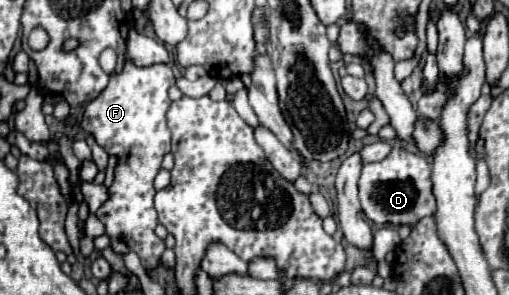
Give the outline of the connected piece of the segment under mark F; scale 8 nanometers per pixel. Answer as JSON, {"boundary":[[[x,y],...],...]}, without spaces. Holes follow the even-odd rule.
{"boundary":[[[127,61],[123,71],[111,77],[109,85],[85,107],[81,117],[81,127],[87,133],[93,133],[97,143],[109,155],[119,157],[115,179],[111,183],[111,197],[107,203],[103,203],[103,207],[97,209],[95,215],[105,225],[113,249],[121,255],[129,249],[135,251],[147,269],[155,267],[165,251],[163,239],[153,233],[155,225],[159,223],[153,207],[153,179],[161,169],[165,153],[171,151],[171,133],[165,117],[171,105],[171,99],[167,97],[167,89],[171,85],[175,85],[175,77],[169,65],[135,67],[131,61]],[[121,235],[127,239],[127,243],[119,241]]]}

